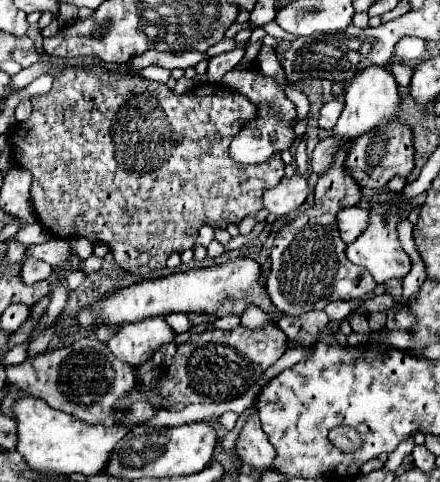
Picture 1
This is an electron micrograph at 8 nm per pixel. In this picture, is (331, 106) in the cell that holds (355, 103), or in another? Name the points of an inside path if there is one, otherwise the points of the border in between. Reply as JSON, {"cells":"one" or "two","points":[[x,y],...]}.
{"cells":"two","points":[[318,128],[322,128],[325,130],[333,129],[336,126],[336,123],[338,122],[338,119],[340,118],[342,111],[344,110],[345,101]]}

